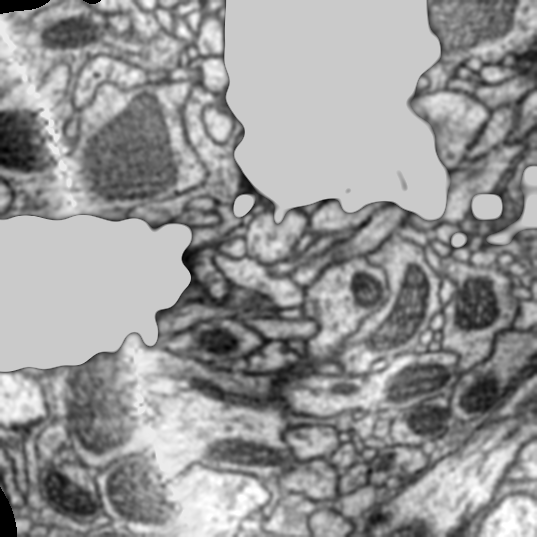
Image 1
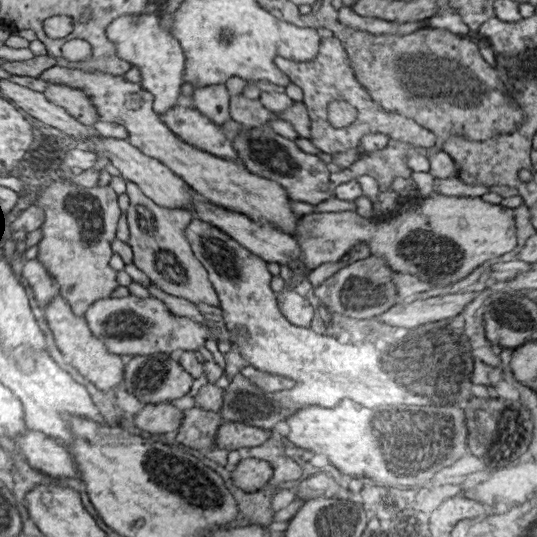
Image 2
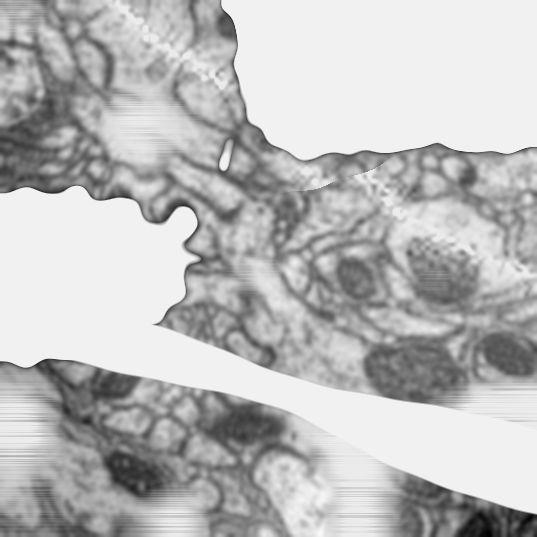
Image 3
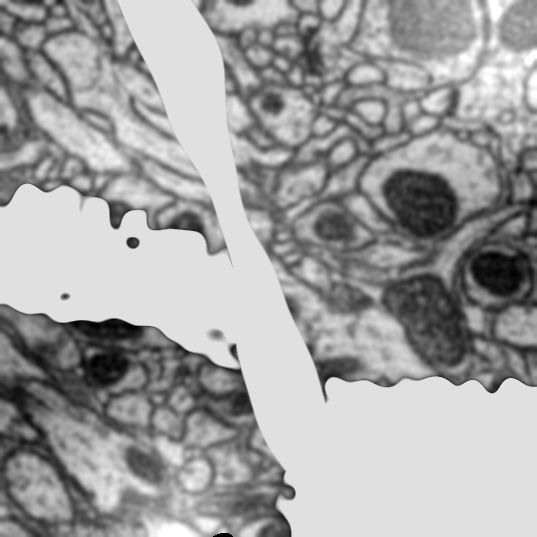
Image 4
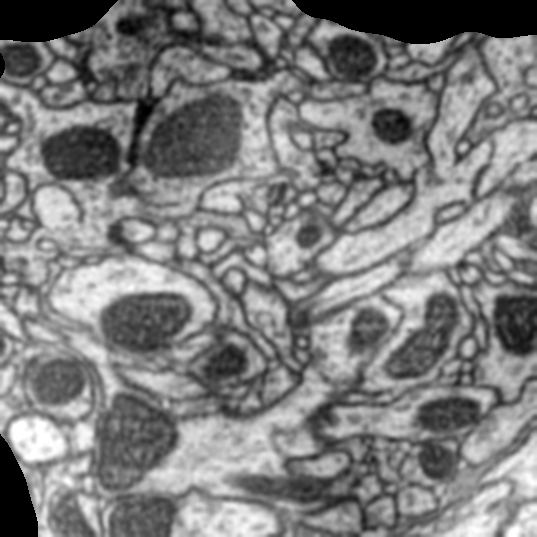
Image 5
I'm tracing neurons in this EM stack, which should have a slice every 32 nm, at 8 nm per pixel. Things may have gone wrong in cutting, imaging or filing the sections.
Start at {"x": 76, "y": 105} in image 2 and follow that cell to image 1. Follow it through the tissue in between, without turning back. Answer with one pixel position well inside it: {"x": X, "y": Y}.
{"x": 494, "y": 132}

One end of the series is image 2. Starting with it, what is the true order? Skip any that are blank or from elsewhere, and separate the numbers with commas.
2, 3, 5, 4, 1

